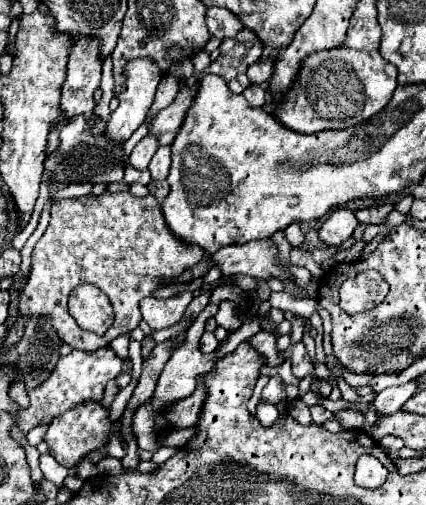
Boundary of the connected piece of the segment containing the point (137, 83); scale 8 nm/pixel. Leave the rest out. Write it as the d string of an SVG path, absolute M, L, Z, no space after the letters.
M131 60L125 68L127 80L119 94L119 108L111 114L105 136L113 142L127 142L131 134L145 122L147 110L153 104L161 72L151 60Z

